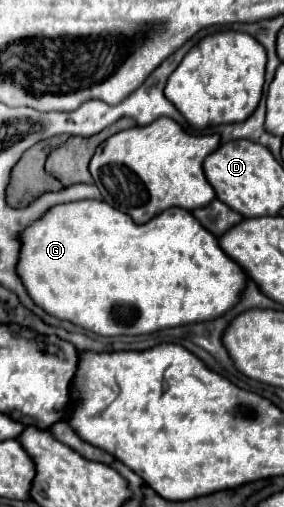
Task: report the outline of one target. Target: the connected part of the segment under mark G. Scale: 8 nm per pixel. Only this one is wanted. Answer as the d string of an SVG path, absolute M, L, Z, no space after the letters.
M75 201L75 203L65 203L65 205L55 205L53 209L47 211L47 215L35 223L31 223L31 227L27 227L21 235L23 241L23 249L21 249L21 257L17 263L19 269L19 277L27 289L27 293L33 297L33 301L43 307L47 313L59 317L59 319L67 319L83 329L89 329L97 335L103 337L115 337L115 335L147 335L147 333L155 333L159 329L167 329L167 327L179 327L179 325L189 325L189 323L203 323L203 321L213 321L223 317L227 311L231 311L245 287L247 287L247 273L243 271L241 265L237 265L221 247L219 241L213 233L207 233L207 229L203 229L203 225L199 225L199 221L195 221L191 211L179 209L179 207L171 207L165 213L157 215L155 219L151 219L145 225L135 225L131 221L131 217L127 217L127 213L109 207L103 201Z

